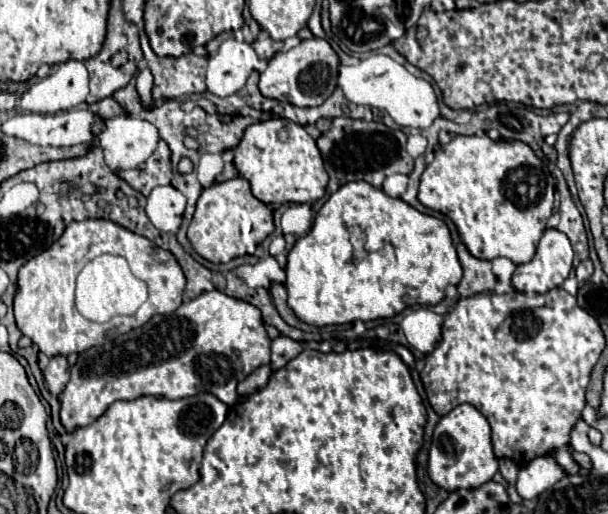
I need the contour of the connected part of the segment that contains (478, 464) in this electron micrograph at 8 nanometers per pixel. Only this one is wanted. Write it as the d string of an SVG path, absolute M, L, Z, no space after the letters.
M463 403L441 417L433 431L427 471L431 481L447 491L479 487L493 479L497 473L497 457L491 445L491 427L475 407Z

